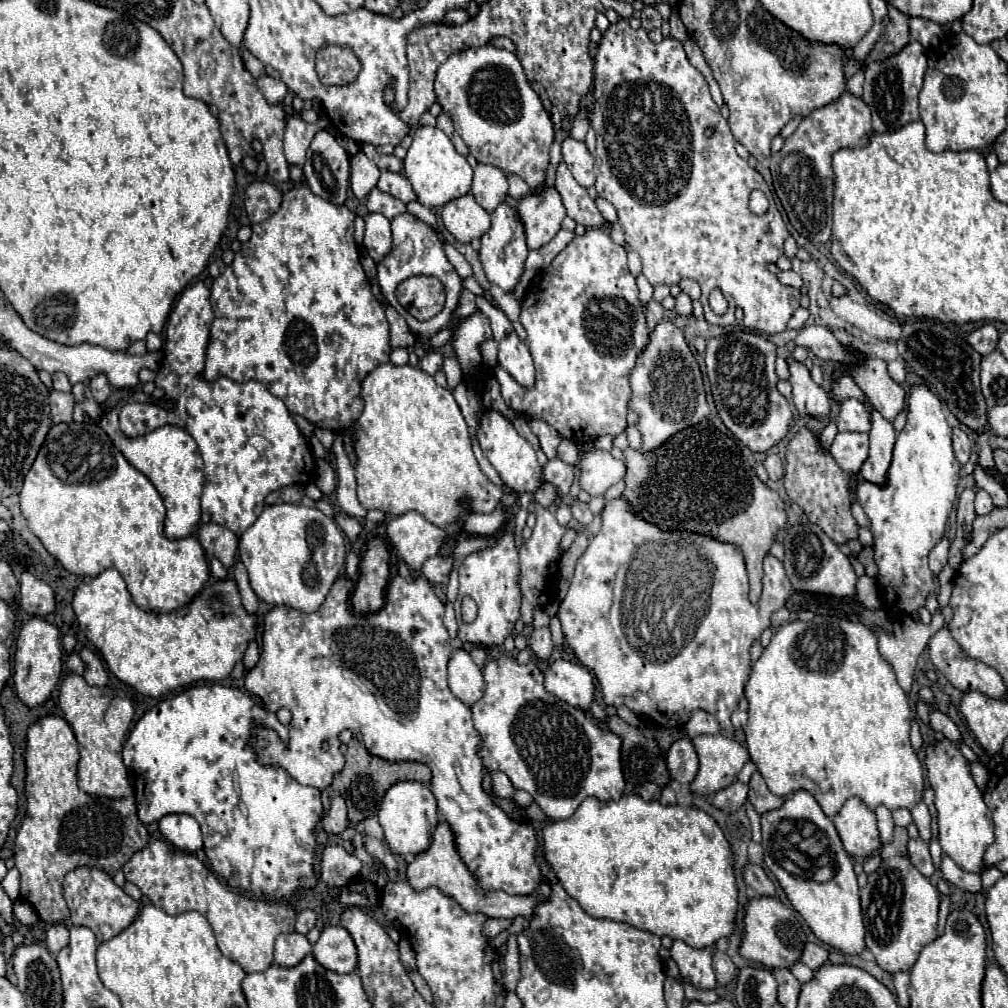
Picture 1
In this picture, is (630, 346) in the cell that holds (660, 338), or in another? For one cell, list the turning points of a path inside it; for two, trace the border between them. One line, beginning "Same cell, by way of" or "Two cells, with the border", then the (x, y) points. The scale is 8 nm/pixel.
Two cells, with the border (630, 410), (629, 403), (632, 397), (630, 372), (635, 368), (638, 356), (643, 352), (643, 349), (647, 346), (647, 343), (650, 339), (650, 332)

